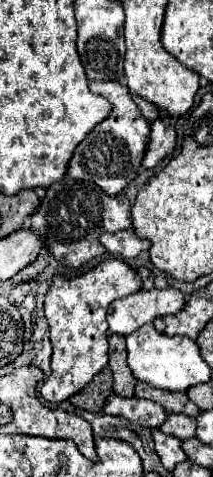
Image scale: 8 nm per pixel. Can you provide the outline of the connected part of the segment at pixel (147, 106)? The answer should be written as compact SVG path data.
M133 95L133 101L137 103L137 107L141 109L141 113L145 115L145 119L147 119L149 123L153 123L153 121L159 117L159 109L157 109L157 105L153 105L153 103L145 101L145 99L141 99L139 95Z

